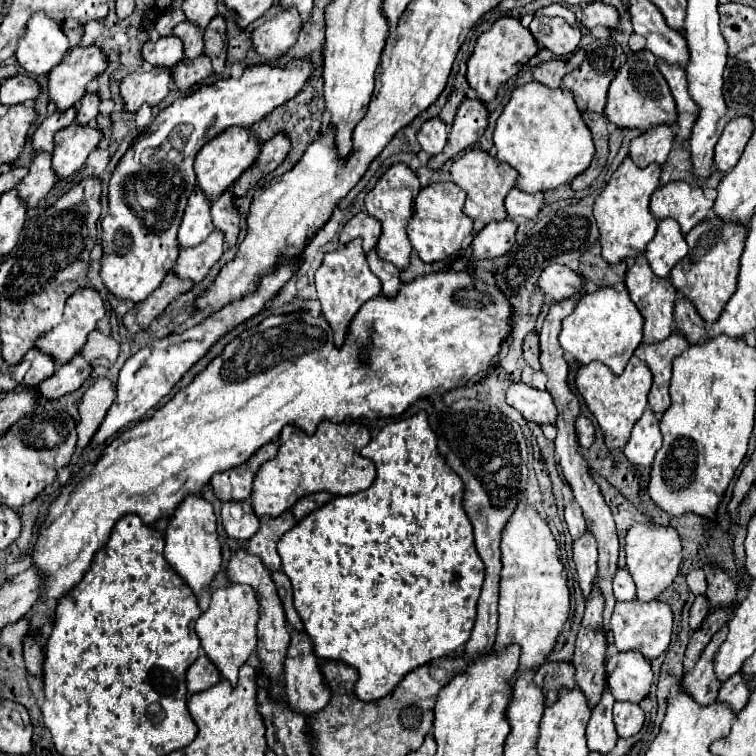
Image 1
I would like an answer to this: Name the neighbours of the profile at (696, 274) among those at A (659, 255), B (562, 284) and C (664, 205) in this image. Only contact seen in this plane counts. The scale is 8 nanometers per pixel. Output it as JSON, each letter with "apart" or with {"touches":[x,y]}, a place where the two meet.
{"A":{"touches":[680,258]},"B":"apart","C":{"touches":[694,226]}}

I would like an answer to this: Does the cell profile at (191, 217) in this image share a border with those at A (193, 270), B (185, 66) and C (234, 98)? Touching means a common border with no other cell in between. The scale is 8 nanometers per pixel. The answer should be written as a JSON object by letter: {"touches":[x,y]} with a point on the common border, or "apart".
{"A":{"touches":[199,243]},"B":"apart","C":{"touches":[186,204]}}

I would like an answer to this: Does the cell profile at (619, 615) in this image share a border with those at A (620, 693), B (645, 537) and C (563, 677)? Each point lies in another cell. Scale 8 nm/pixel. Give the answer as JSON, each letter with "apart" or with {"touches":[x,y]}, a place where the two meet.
{"A":{"touches":[639,652]},"B":{"touches":[645,601]},"C":"apart"}

